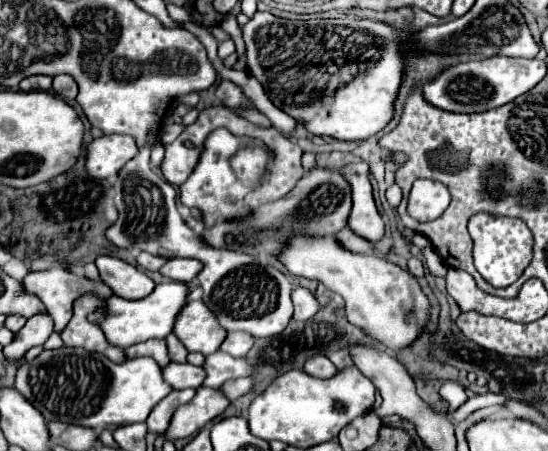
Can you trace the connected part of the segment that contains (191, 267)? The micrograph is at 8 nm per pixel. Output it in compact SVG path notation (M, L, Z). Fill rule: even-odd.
M168 259L160 267L160 273L172 281L192 283L200 273L200 269L202 269L202 263L196 259Z

